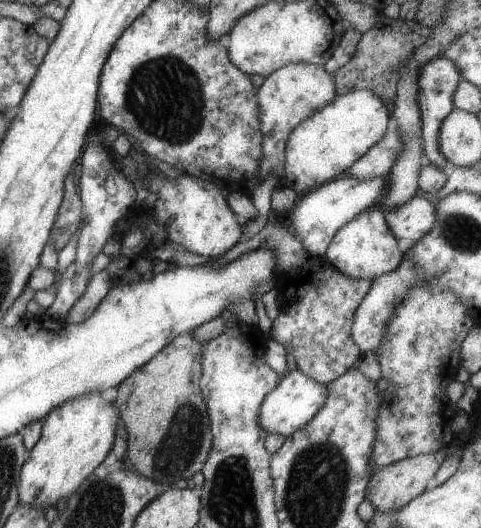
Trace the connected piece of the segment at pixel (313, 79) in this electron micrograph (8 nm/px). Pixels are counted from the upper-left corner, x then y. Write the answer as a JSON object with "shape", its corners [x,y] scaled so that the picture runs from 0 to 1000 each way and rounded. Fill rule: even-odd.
{"shape":[[[595,121],[551,146],[549,157],[534,172],[543,229],[541,252],[547,256],[547,295],[538,320],[543,343],[553,339],[561,324],[576,324],[578,333],[586,339],[586,331],[590,331],[593,271],[603,250],[622,233],[690,195],[701,178],[692,142],[682,138],[674,125],[657,121]]]}

